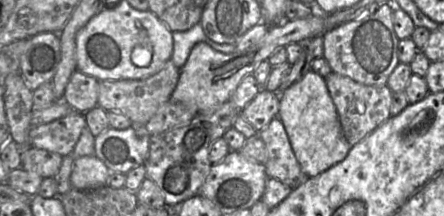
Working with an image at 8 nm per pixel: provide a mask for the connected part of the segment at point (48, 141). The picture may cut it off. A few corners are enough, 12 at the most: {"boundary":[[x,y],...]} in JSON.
{"boundary":[[73,111],[32,127],[34,148],[72,154],[85,127]]}

